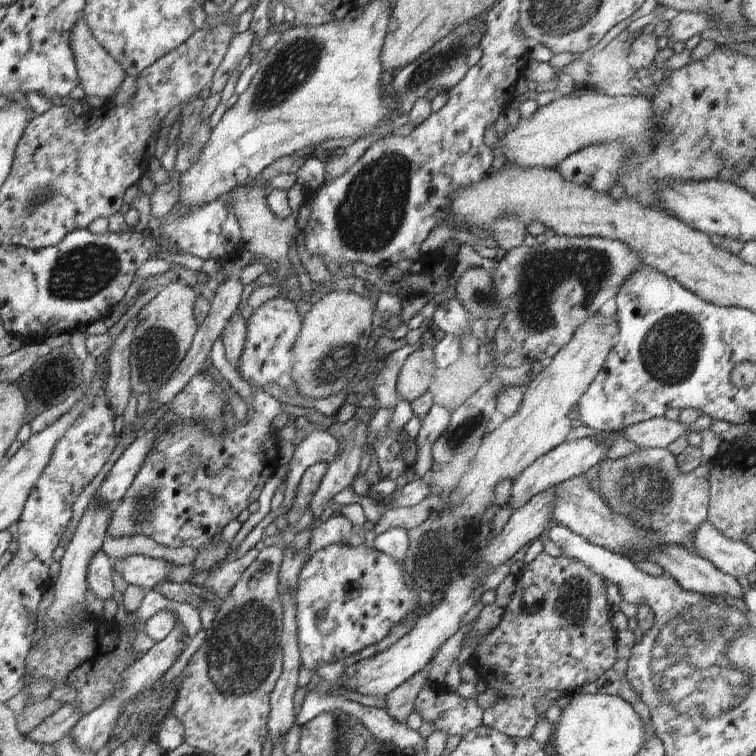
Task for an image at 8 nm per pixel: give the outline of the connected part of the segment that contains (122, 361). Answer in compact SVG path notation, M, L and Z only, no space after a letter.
M135 320L128 323L127 327L115 339L113 346L108 350L106 362L109 365L110 374L105 384L104 396L108 400L108 406L112 408L114 418L124 414L131 396L130 385L130 344L134 340Z

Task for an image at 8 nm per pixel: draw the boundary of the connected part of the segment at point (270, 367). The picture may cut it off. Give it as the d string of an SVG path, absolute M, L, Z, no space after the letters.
M274 298L260 306L252 312L246 323L246 342L244 342L244 352L238 362L238 372L240 378L250 384L250 386L262 386L276 382L284 390L286 396L298 394L298 388L290 376L292 368L292 348L296 344L298 332L302 328L302 318L297 312L297 307L290 300L284 298Z

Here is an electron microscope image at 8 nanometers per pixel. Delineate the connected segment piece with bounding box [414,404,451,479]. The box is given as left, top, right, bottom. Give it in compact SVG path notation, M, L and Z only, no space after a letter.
M433 404L430 411L422 418L415 442L417 456L414 469L417 479L425 479L425 475L435 467L432 459L432 444L448 428L450 418L451 415L448 412L448 408L440 406L440 404Z

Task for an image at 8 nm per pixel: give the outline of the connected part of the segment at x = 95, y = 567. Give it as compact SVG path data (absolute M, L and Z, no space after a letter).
M98 550L92 556L92 560L90 560L86 570L88 570L86 582L88 582L89 590L103 602L112 599L115 591L112 580L112 560L102 550Z

